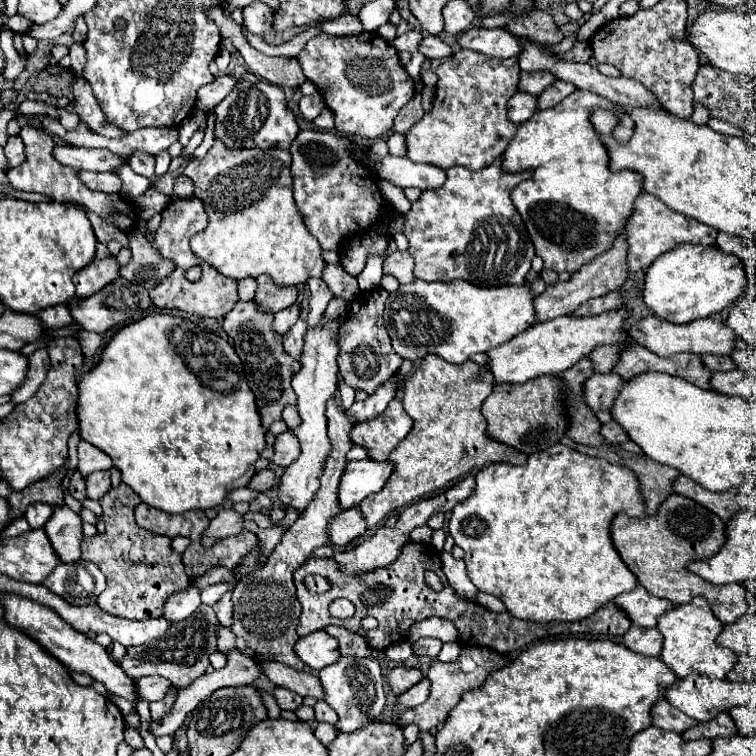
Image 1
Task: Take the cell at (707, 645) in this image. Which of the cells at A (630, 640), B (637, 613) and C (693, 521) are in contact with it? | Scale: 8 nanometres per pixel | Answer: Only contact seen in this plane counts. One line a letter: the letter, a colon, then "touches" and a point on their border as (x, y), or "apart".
A: touches (662, 639)
B: touches (663, 613)
C: touches (707, 603)

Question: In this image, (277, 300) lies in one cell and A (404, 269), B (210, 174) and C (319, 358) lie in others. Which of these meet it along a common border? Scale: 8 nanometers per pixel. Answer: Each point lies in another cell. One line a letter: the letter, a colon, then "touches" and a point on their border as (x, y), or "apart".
A: apart
B: touches (275, 282)
C: apart

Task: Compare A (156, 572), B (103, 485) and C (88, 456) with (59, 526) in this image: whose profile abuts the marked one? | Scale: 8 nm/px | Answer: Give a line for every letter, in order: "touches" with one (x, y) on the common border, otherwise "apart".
A: touches (80, 547)
B: apart
C: apart

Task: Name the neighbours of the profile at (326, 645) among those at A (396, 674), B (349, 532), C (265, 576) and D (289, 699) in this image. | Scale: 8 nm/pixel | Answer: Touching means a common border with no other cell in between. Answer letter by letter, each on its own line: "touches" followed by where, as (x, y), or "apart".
A: apart
B: apart
C: touches (295, 652)
D: apart

